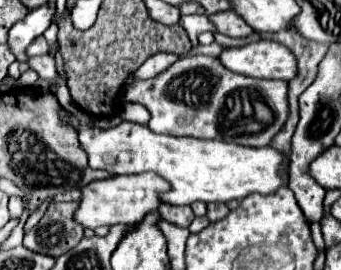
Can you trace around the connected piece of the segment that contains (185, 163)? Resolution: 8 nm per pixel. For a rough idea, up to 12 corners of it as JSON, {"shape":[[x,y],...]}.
{"shape":[[55,53],[58,103],[76,109],[92,169],[154,171],[168,205],[270,195],[290,157],[272,147],[90,127]]}

